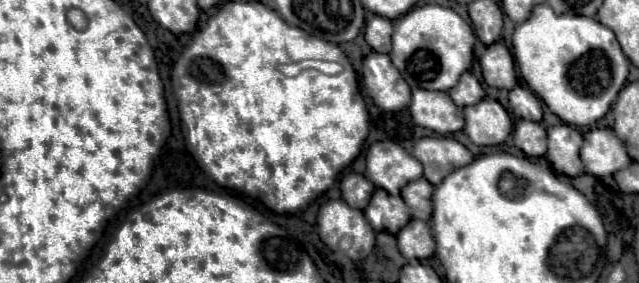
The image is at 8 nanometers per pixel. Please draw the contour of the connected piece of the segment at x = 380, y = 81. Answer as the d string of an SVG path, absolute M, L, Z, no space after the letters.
M372 52L364 58L362 80L366 94L386 112L398 112L410 104L410 86L402 80L388 54Z

